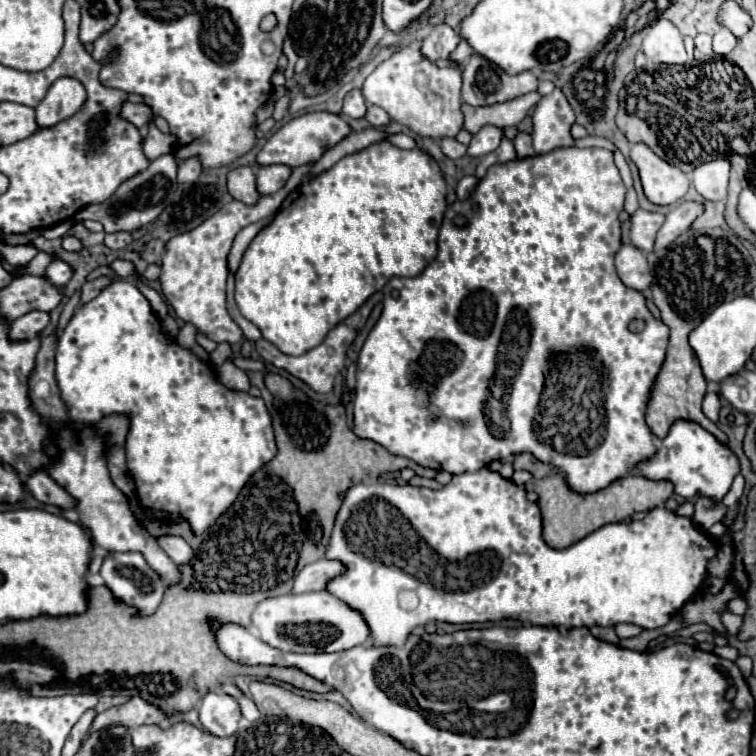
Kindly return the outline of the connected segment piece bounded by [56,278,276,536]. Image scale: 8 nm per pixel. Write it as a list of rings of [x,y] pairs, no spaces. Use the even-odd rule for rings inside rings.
[[[122,278],[114,280],[112,284],[102,288],[100,294],[94,300],[90,300],[86,306],[82,306],[80,310],[74,312],[72,320],[64,328],[62,340],[58,340],[58,348],[56,348],[56,382],[58,382],[58,388],[60,388],[60,398],[64,402],[64,406],[66,406],[68,416],[70,416],[72,422],[94,424],[102,416],[110,416],[110,414],[126,414],[130,418],[130,428],[128,428],[126,446],[124,446],[124,450],[126,450],[126,466],[128,466],[128,472],[130,472],[130,476],[132,476],[132,480],[136,484],[136,494],[140,498],[142,508],[168,512],[170,520],[174,520],[174,522],[186,520],[196,536],[200,536],[202,532],[208,532],[210,526],[214,526],[218,522],[218,518],[234,504],[234,498],[238,498],[238,494],[244,488],[244,484],[248,482],[248,478],[258,468],[262,468],[266,462],[270,462],[276,456],[272,420],[270,420],[270,414],[268,414],[268,410],[264,406],[264,400],[262,398],[254,398],[248,392],[230,390],[220,380],[216,382],[214,366],[210,362],[206,362],[206,360],[200,360],[192,350],[182,348],[176,340],[166,336],[162,332],[162,326],[160,326],[158,318],[152,312],[150,302],[146,300],[146,296],[136,288],[136,284],[132,284],[128,280],[122,280]]]

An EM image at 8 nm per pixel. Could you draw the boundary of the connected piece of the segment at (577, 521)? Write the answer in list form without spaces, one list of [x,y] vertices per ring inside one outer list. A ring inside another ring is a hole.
[[[562,472],[544,476],[540,480],[532,478],[530,484],[534,484],[534,492],[538,494],[538,506],[542,512],[542,538],[552,548],[568,548],[604,524],[622,522],[634,512],[646,512],[662,506],[672,494],[672,482],[654,482],[640,474],[618,478],[618,482],[612,482],[606,486],[606,490],[598,490],[594,494],[578,494],[570,490]]]

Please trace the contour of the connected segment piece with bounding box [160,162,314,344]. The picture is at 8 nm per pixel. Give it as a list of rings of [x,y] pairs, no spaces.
[[[310,162],[310,164],[302,164],[298,168],[292,168],[292,174],[290,174],[286,186],[282,186],[282,190],[278,190],[270,196],[260,196],[260,200],[254,206],[242,206],[242,202],[232,200],[230,204],[222,206],[222,210],[218,210],[212,218],[202,222],[198,228],[182,233],[166,244],[166,252],[162,258],[160,282],[162,282],[162,290],[168,298],[168,302],[174,306],[178,318],[182,318],[184,322],[192,322],[204,336],[208,336],[214,342],[234,344],[234,342],[242,340],[242,330],[226,312],[226,278],[228,278],[226,256],[230,252],[232,240],[234,240],[236,232],[242,230],[244,226],[272,216],[280,208],[282,200],[312,170],[312,166],[314,164]]]

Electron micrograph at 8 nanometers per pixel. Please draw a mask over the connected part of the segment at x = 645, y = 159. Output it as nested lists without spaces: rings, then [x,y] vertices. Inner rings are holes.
[[[632,144],[630,158],[638,168],[644,194],[652,204],[668,206],[686,194],[690,176],[658,158],[646,144]]]

